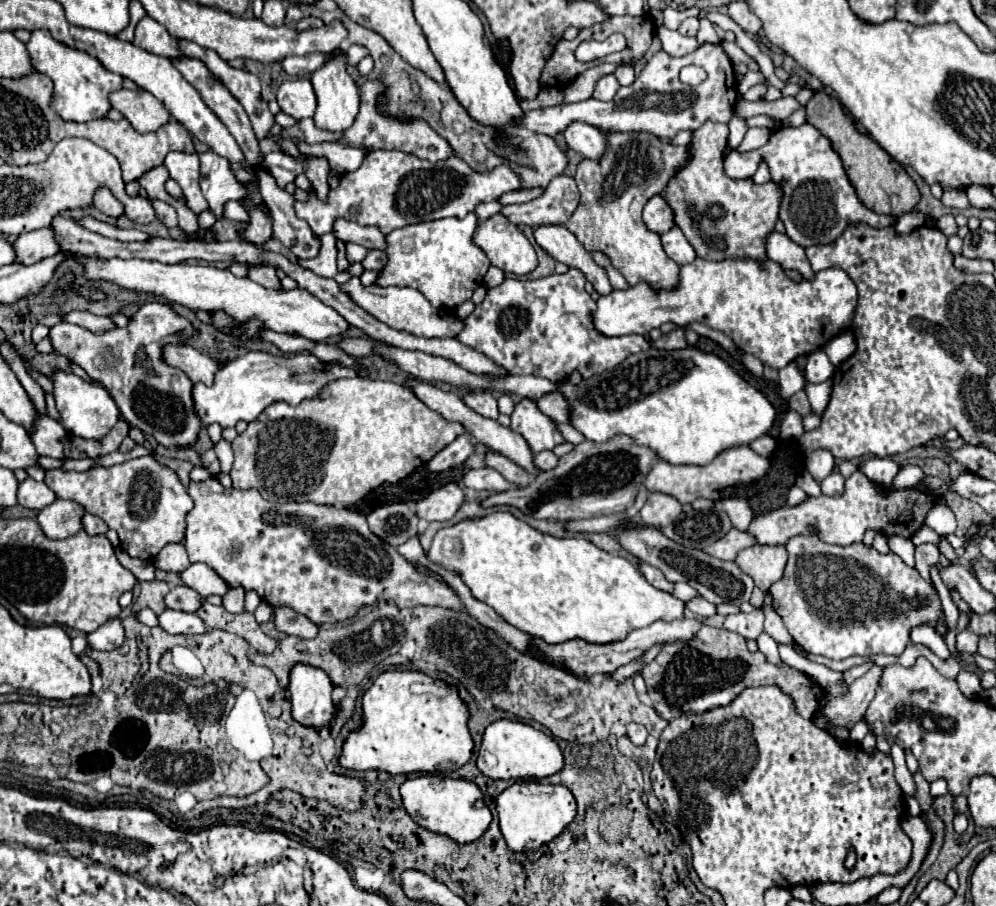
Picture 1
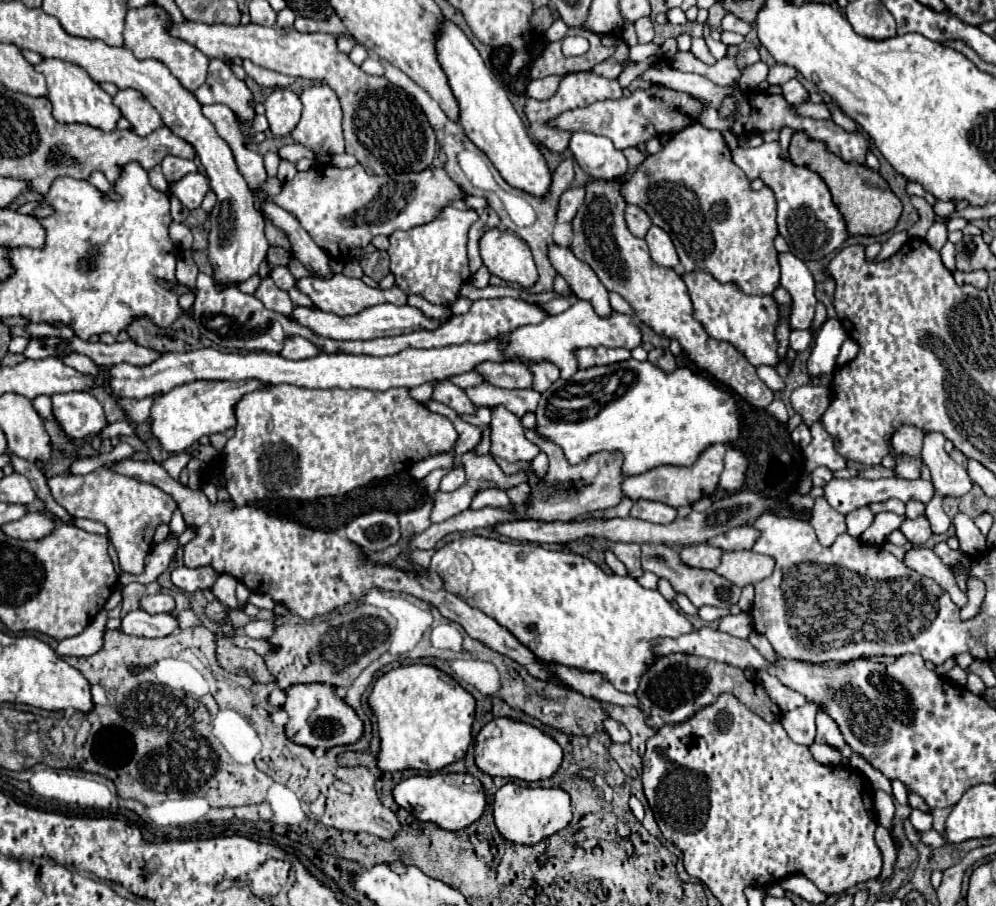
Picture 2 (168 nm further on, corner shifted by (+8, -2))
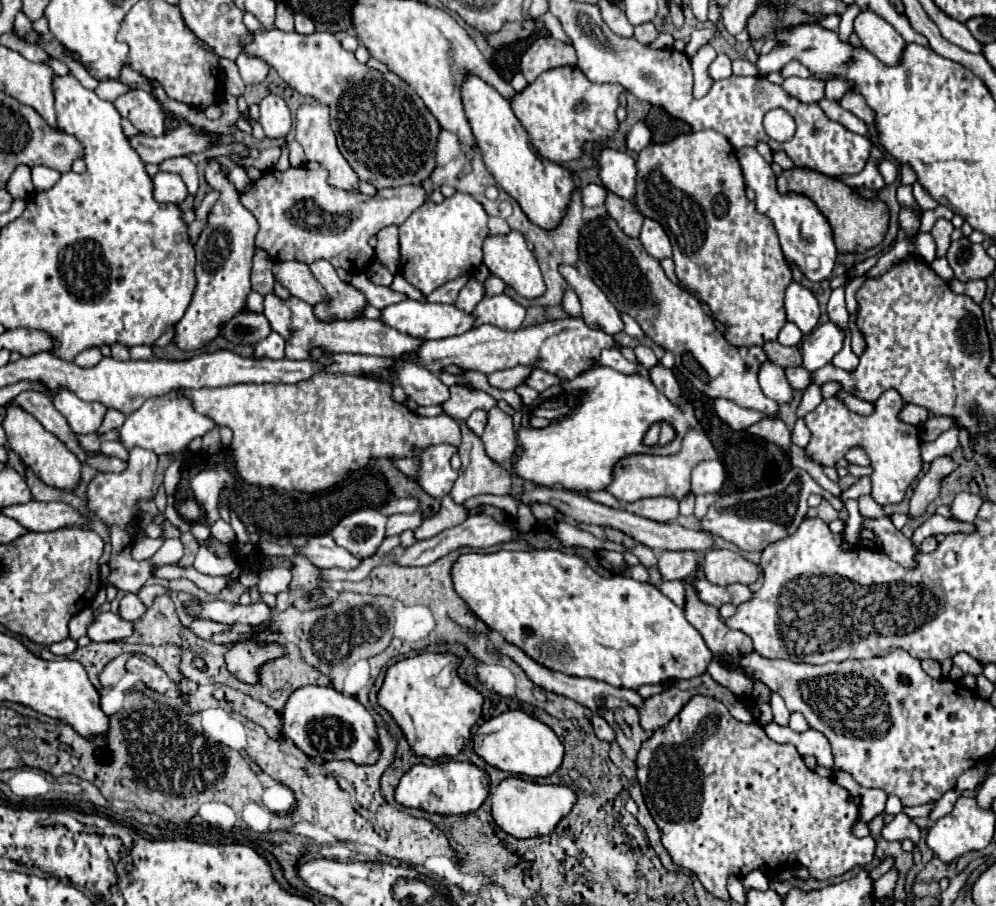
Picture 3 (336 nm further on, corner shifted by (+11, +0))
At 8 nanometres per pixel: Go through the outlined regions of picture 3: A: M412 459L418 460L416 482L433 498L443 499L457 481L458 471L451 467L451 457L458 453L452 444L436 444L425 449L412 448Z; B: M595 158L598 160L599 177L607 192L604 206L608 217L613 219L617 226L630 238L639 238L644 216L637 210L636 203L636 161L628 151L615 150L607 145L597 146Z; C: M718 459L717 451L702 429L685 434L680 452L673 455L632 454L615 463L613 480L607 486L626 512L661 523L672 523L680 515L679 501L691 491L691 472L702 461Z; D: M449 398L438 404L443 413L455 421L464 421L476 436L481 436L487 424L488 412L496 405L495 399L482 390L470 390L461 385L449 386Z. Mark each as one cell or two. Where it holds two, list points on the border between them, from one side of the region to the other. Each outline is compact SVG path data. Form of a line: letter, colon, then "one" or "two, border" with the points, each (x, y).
A: one
B: two, border (608, 191), (610, 190), (634, 204)
C: two, border (678, 501), (672, 495), (656, 495), (623, 504)
D: two, border (487, 413), (484, 409), (477, 408), (466, 421)

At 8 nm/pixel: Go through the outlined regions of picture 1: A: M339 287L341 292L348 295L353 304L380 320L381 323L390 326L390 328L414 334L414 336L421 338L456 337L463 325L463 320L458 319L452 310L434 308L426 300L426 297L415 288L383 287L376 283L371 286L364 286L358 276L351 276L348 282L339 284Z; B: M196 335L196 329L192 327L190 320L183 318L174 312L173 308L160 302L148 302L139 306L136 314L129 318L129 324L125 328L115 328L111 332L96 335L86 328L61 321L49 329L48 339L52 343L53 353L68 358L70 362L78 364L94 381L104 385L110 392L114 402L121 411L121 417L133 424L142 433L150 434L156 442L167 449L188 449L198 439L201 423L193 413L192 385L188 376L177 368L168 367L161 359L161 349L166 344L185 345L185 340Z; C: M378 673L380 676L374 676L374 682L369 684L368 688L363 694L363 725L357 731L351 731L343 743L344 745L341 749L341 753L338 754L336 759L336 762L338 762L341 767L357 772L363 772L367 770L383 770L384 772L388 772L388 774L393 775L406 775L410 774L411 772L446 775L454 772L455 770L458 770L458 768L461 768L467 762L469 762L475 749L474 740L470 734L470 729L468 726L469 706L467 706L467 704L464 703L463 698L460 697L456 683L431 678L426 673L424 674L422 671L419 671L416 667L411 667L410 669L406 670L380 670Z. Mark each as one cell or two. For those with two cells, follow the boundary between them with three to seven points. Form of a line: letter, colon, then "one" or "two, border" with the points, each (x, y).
A: one
B: one
C: one

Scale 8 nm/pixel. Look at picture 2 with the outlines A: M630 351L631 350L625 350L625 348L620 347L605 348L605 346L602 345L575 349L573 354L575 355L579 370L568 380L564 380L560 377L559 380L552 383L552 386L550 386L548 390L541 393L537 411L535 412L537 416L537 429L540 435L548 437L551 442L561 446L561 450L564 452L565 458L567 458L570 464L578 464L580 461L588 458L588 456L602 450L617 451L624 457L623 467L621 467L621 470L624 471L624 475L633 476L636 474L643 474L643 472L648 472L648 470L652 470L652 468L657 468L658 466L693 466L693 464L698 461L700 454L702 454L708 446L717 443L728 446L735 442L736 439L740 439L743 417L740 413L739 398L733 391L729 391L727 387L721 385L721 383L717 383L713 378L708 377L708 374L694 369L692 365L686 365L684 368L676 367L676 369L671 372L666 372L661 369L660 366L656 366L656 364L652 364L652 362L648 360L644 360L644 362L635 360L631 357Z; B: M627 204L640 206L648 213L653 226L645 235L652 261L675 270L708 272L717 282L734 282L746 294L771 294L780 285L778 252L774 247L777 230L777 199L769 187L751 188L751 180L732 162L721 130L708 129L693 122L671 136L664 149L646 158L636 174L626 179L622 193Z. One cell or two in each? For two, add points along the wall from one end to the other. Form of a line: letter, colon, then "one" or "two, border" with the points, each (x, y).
A: two, border (631, 357), (622, 361), (615, 361), (605, 365), (593, 365), (579, 370)
B: two, border (653, 225), (655, 224), (660, 227), (671, 239), (680, 267)

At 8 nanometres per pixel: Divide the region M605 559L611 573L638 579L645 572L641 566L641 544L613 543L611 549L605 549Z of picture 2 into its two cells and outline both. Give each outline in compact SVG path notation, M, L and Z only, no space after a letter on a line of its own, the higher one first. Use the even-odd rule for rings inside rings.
M616 542L611 547L611 552L624 564L627 576L638 579L644 574L641 566L641 544Z
M605 549L605 559L606 564L608 564L608 566L611 568L611 573L627 575L627 570L624 567L624 564L622 564L622 562L616 558L616 555L611 552L611 549Z

